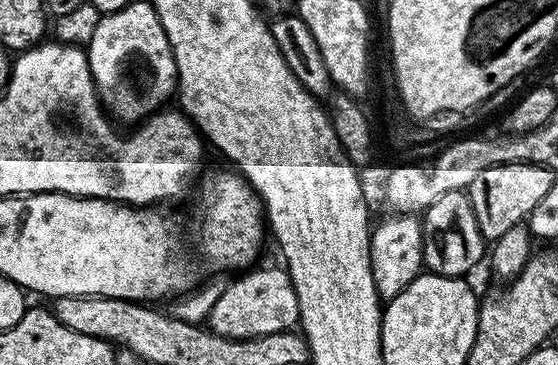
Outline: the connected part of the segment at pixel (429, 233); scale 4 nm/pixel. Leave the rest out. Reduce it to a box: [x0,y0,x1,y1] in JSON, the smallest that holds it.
[422,190,486,279]

